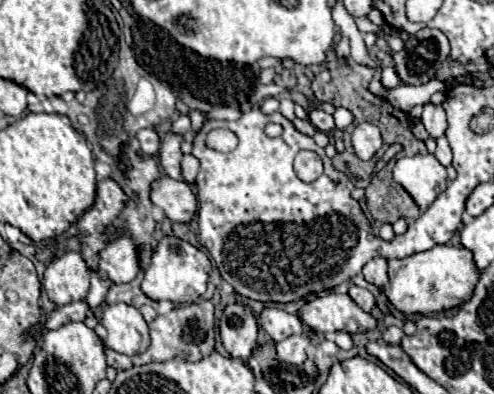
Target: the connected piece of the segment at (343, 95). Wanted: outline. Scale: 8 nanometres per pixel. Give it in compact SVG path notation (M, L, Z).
M338 64L334 70L326 68L320 76L316 76L316 80L312 82L312 90L314 90L314 96L320 100L320 102L330 102L334 106L342 106L346 110L350 110L354 114L354 124L348 126L344 130L344 144L346 148L352 148L350 144L350 136L354 132L354 128L362 122L372 122L374 126L380 128L382 132L382 140L384 140L384 146L390 146L394 142L400 142L404 146L404 150L400 152L402 156L414 156L414 154L422 154L424 152L424 144L418 142L410 130L410 116L398 108L394 108L388 100L384 98L378 98L374 94L368 92L368 84L374 76L374 70L368 68L368 66L360 66L360 64Z

